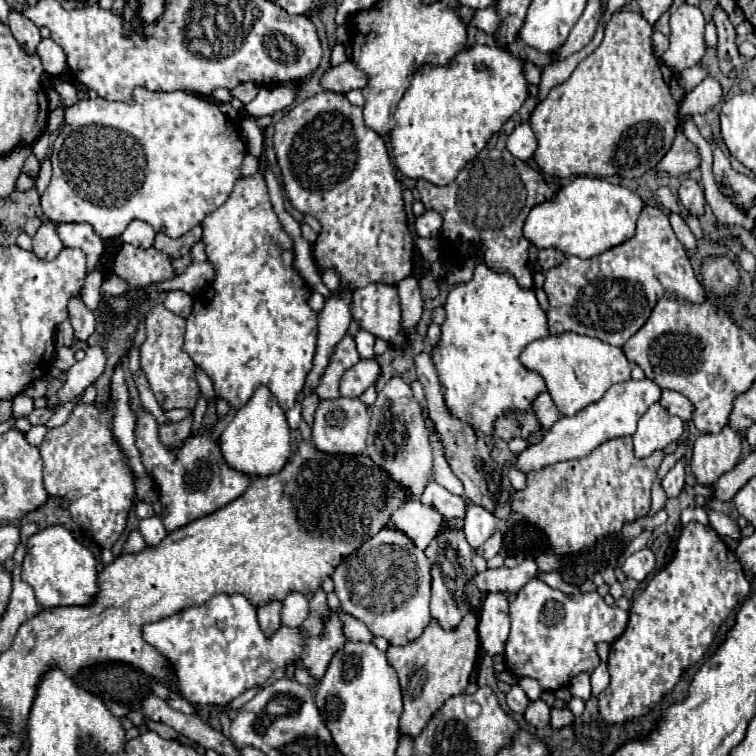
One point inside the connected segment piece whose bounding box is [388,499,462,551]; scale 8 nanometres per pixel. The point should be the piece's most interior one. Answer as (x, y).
(420, 522)

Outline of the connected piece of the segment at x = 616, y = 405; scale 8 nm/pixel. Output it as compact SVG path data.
M630 379L630 381L624 381L624 383L616 383L606 391L606 395L600 401L596 401L592 405L586 405L576 415L570 415L570 417L562 415L546 431L546 435L542 435L542 439L538 443L532 443L522 453L512 455L510 457L510 467L520 469L522 473L530 473L530 471L538 471L538 469L544 469L544 467L560 463L560 461L586 457L600 443L604 443L608 439L632 435L636 431L638 419L648 411L648 407L652 403L660 401L660 397L662 397L662 389L652 379L642 379L642 381Z

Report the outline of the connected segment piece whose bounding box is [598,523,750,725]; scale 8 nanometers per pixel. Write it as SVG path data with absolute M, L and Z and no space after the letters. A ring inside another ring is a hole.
M688 523L682 527L678 537L674 559L658 571L648 587L632 601L630 617L624 633L610 645L608 673L610 685L598 695L598 709L606 723L622 725L634 717L648 715L664 695L672 693L684 669L696 665L716 639L718 629L724 625L728 615L746 599L750 593L750 583L744 577L742 565L734 551L718 537L718 533L700 523Z

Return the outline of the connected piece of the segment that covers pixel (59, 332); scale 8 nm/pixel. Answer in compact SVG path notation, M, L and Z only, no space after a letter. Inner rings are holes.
M62 321L58 327L56 327L56 345L62 347L62 345L72 345L74 341L74 331L72 331L72 325L68 321Z

